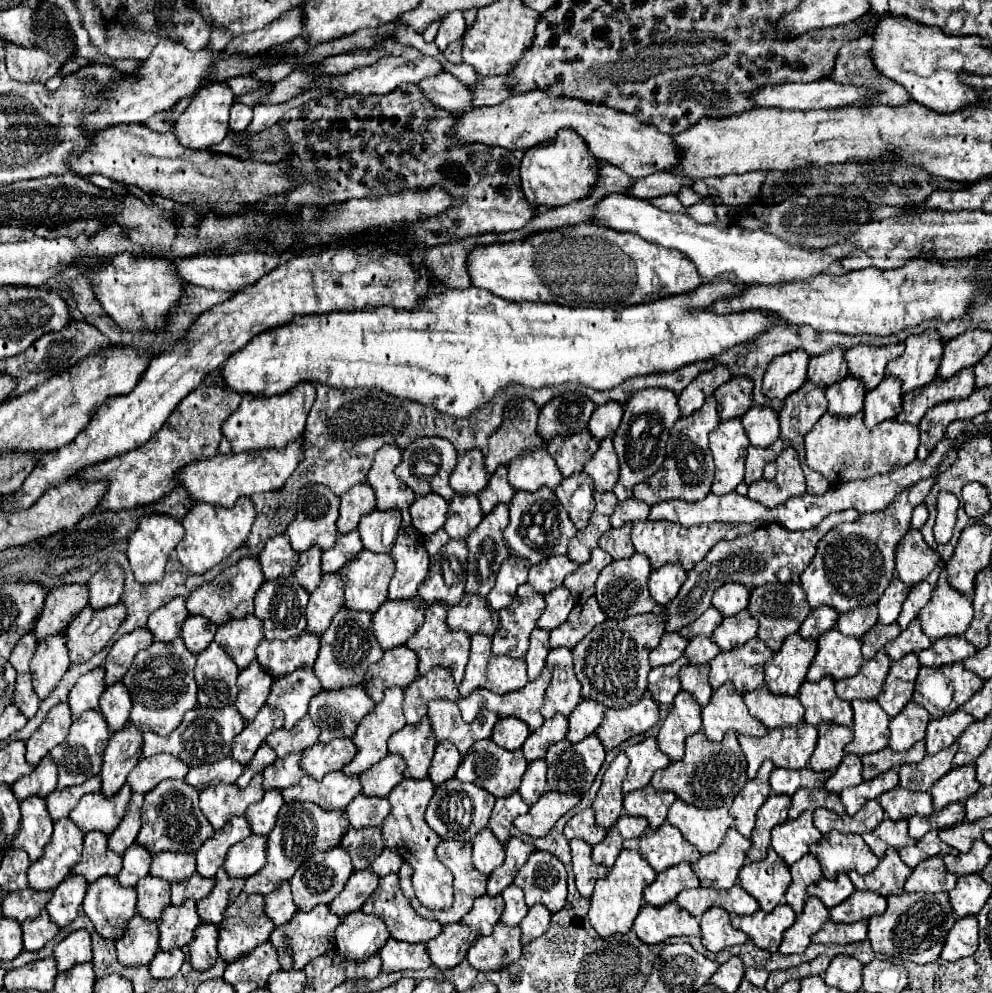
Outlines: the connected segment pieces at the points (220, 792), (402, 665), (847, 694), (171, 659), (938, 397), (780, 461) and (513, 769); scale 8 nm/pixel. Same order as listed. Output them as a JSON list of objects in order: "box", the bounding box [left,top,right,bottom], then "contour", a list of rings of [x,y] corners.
[{"box":[200,774,264,830],"contour":[[[256,774],[252,778],[252,782],[246,788],[238,788],[236,784],[216,784],[216,786],[208,786],[206,790],[200,792],[200,808],[204,812],[204,816],[210,820],[210,824],[214,826],[214,830],[220,830],[230,818],[234,816],[244,816],[246,808],[254,802],[258,802],[264,796],[264,788],[262,788],[262,774]]]},{"box":[362,646,418,704],"contour":[[[398,646],[394,650],[386,650],[382,660],[372,664],[366,674],[362,686],[370,694],[370,698],[378,704],[384,696],[384,690],[390,686],[406,688],[418,676],[418,658],[408,646]]]},{"box":[836,650,890,700],"contour":[[[880,650],[872,660],[866,660],[860,672],[852,678],[836,682],[836,694],[842,700],[874,700],[884,684],[884,678],[890,670],[890,658]]]},{"box":[122,638,198,736],"contour":[[[176,638],[172,642],[152,642],[148,650],[142,650],[140,654],[136,654],[122,682],[128,686],[128,692],[132,698],[130,720],[142,732],[154,732],[154,734],[166,736],[178,728],[184,712],[192,710],[198,704],[194,664],[196,664],[196,656],[186,650],[182,638]]]},{"box":[896,368,976,426],"contour":[[[964,368],[948,380],[936,378],[928,386],[922,386],[920,390],[912,390],[912,392],[904,394],[902,412],[896,416],[896,420],[916,426],[932,406],[936,406],[940,402],[956,400],[956,398],[966,398],[972,394],[974,388],[976,386],[974,386],[972,368]]]},{"box":[748,448,806,508],"contour":[[[793,448],[785,449],[776,458],[776,476],[774,480],[756,480],[748,486],[748,498],[774,508],[786,502],[790,496],[800,496],[806,492],[805,476],[797,452]]]},{"box":[456,740,528,798],"contour":[[[480,740],[462,758],[462,764],[460,764],[458,772],[456,772],[456,778],[460,782],[472,782],[472,784],[488,790],[496,798],[504,798],[504,796],[510,796],[512,792],[518,790],[520,778],[522,778],[526,766],[528,766],[528,762],[524,760],[520,750],[508,752],[508,750],[500,748],[500,746],[496,746],[492,740]]]}]

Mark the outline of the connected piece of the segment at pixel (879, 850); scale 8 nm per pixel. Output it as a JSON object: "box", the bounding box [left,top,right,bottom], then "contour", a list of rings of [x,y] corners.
{"box":[862,818,916,858],"contour":[[[890,818],[882,820],[882,824],[874,832],[866,832],[862,838],[864,838],[864,842],[870,846],[870,850],[878,858],[882,858],[884,852],[886,852],[886,848],[890,848],[890,846],[896,848],[896,850],[900,850],[900,848],[912,846],[916,842],[908,834],[908,822],[906,820],[894,822]]]}

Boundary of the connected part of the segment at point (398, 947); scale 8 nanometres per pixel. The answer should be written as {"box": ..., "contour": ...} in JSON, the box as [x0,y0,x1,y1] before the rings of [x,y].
{"box":[380,938,432,972],"contour":[[[394,938],[380,948],[382,970],[384,972],[402,972],[402,970],[424,970],[432,962],[428,958],[426,944],[404,944]]]}

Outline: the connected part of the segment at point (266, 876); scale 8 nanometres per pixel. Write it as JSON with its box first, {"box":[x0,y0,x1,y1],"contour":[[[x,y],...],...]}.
{"box":[244,802,348,894],"contour":[[[290,802],[280,808],[278,822],[268,834],[268,864],[264,870],[252,874],[252,878],[246,880],[244,892],[248,894],[270,894],[280,886],[282,882],[290,880],[298,866],[312,854],[330,850],[340,844],[342,836],[348,832],[348,820],[344,818],[344,808],[342,810],[324,810],[316,806],[314,802]]]}

